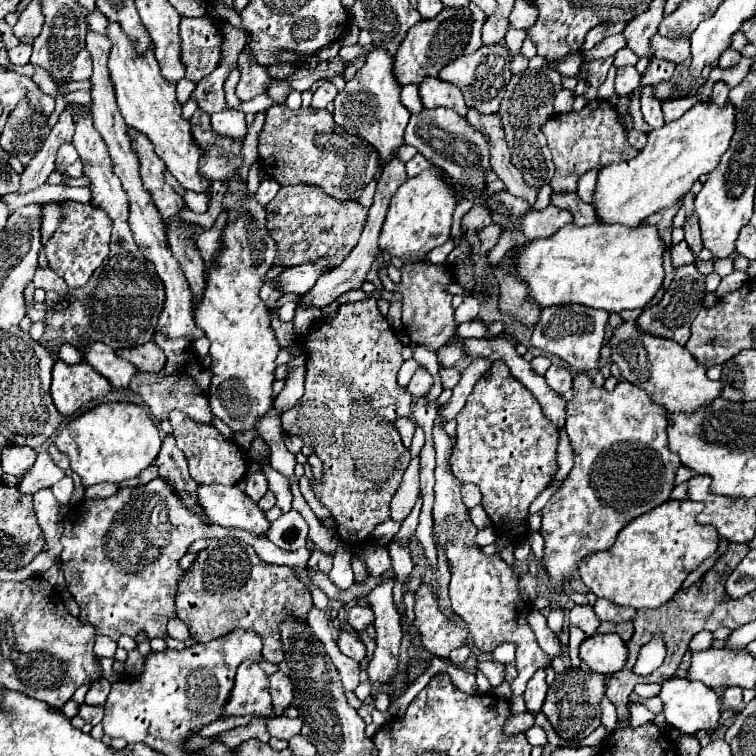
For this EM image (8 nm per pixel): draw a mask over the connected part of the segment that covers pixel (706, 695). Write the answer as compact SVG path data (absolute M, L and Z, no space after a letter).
M670 678L670 680L662 682L660 698L664 702L664 716L666 716L668 724L672 724L676 730L680 730L684 734L696 734L700 730L718 730L720 728L720 712L722 712L720 696L714 690L710 690L708 686L704 686L702 682Z

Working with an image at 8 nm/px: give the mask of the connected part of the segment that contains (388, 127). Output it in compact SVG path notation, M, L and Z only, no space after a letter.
M372 48L366 56L366 64L358 70L358 74L346 82L344 94L334 98L334 122L346 132L366 140L378 152L380 168L396 158L398 148L404 144L404 130L410 118L410 112L400 102L400 86L392 74L392 56L386 50Z

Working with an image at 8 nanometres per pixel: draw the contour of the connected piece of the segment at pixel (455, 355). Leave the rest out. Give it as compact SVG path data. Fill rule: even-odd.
M456 332L456 336L436 352L438 368L450 368L450 366L454 366L462 358L464 348L462 348L462 344L458 344L458 340L464 340L464 338L458 336L458 332Z

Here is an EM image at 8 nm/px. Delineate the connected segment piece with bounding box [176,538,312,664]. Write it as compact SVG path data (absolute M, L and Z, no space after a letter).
M238 538L208 540L208 548L198 552L194 564L178 584L176 614L186 622L194 642L210 642L226 636L234 628L254 628L264 642L264 658L280 664L284 658L278 624L292 612L298 620L306 620L312 608L312 596L288 566L266 564L254 548Z

